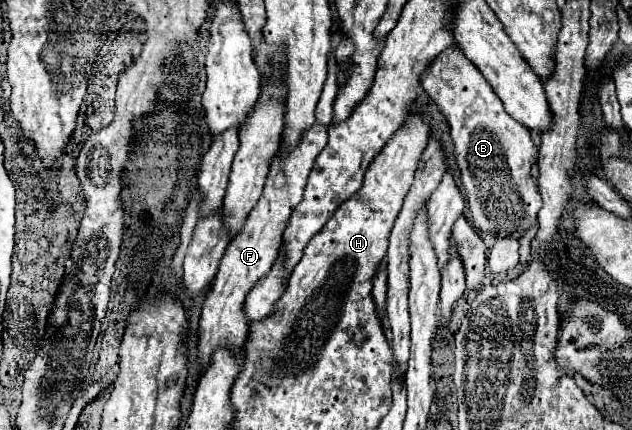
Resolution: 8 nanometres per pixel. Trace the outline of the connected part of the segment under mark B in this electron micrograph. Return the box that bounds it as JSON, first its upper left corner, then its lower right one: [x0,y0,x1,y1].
[420,46,542,236]

